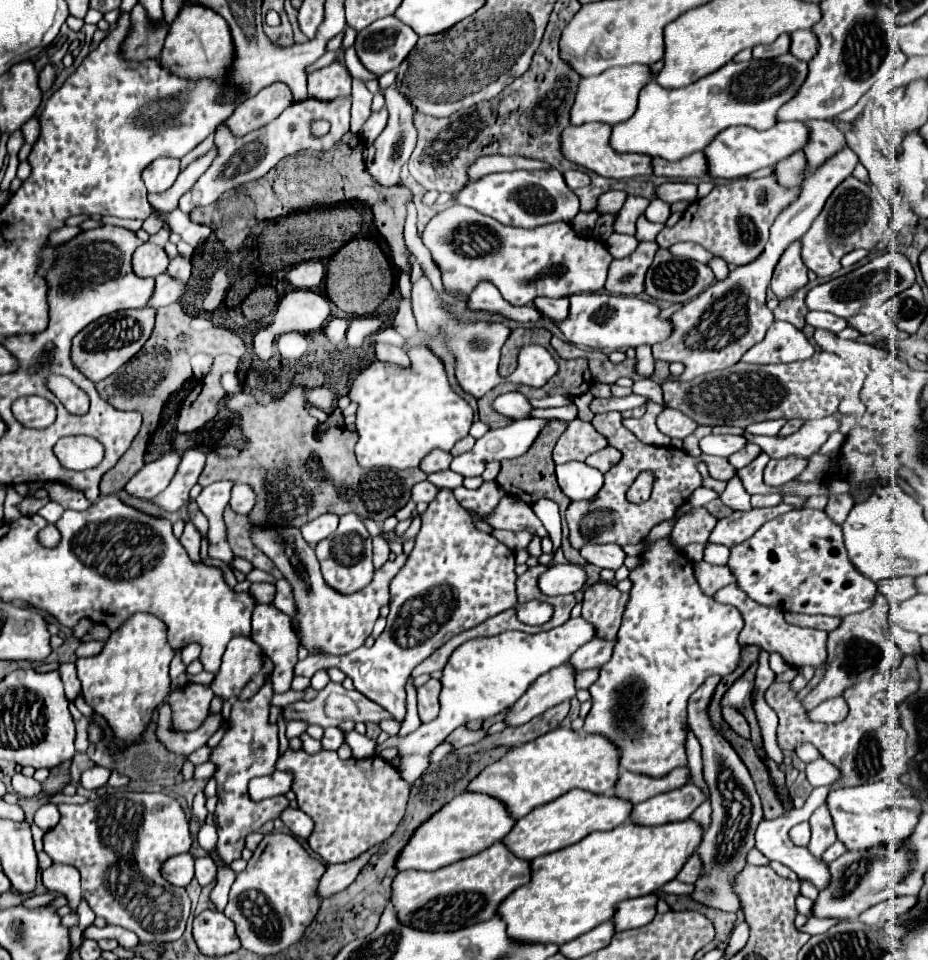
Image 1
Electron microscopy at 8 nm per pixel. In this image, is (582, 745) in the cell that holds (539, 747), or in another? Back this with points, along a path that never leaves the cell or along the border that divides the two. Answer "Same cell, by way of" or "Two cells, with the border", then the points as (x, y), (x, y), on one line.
Same cell, by way of (546, 750)

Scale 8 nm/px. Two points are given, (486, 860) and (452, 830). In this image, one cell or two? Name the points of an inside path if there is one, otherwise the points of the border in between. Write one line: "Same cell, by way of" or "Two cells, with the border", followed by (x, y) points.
Two cells, with the border (397, 871), (439, 870), (454, 864), (454, 862), (474, 856), (474, 854), (482, 852), (482, 850), (489, 848), (496, 842), (501, 842)

